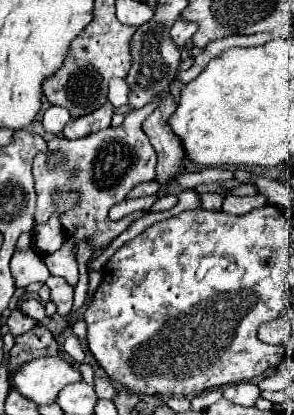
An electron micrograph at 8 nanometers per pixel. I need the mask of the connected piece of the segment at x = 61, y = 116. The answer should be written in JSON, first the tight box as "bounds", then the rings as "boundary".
{"bounds":[42,106,70,134],"boundary":[[[50,106],[50,108],[44,112],[44,116],[42,116],[44,130],[46,130],[46,132],[52,132],[52,134],[62,132],[68,120],[70,120],[70,112],[68,112],[66,108],[60,108],[60,106]]]}

